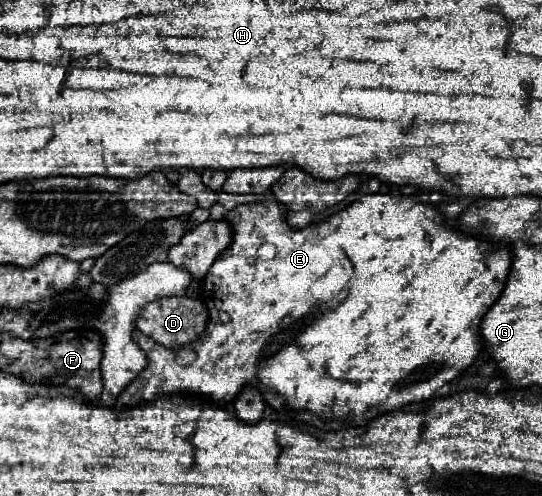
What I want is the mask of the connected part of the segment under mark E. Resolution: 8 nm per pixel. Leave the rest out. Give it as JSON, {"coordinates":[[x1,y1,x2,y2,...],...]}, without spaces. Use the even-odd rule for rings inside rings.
{"coordinates":[[366,194,352,206,332,214,328,220,310,224,308,228,294,230,290,228,284,218,284,208,278,206,278,202,270,196,266,202,258,204,246,204,240,206,238,210,230,210,224,214,224,220,232,226,232,242,228,250,222,252,220,258,210,266,206,278,204,278,204,288,202,288,202,302,208,308,208,324,204,334,196,340,196,362,190,366,178,366,174,360,174,350,164,348,146,334,140,334,134,330,132,338,140,348,148,354,148,366,144,372,120,394,116,400,116,410,124,408,134,408,136,404,152,402,158,400,160,396,174,396,174,394,186,394,186,396,200,396,204,400,210,398,212,404,216,406,226,406,228,402,236,400,240,390,244,386,256,386,256,390,262,394,264,402,272,406,274,410,294,410,294,412,311,412,318,416,320,420,334,420,332,428,322,428,322,430,338,430,335,420,344,420,348,426,366,426,374,418,398,410,406,404,412,402,422,402,428,400,438,388,442,388,446,382,450,382,456,374,460,374,464,368,468,368,478,352,482,350,482,338,478,334,480,322,486,314,486,310,496,302,500,296,506,276,510,270,510,248,492,248,484,240,476,240,470,236,460,234,454,228,446,228,442,214,430,206,430,204,418,204,414,196,390,196,390,194]]}

